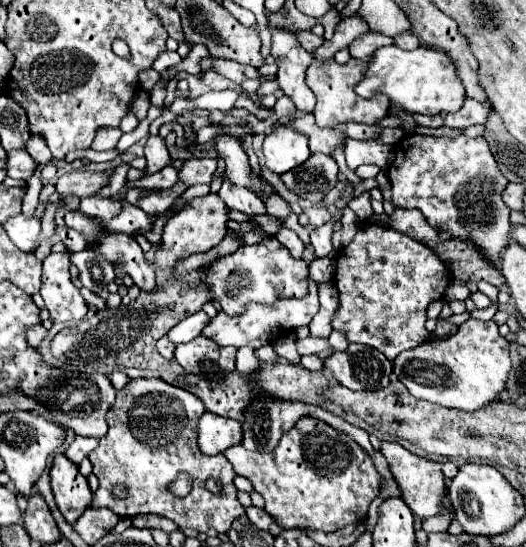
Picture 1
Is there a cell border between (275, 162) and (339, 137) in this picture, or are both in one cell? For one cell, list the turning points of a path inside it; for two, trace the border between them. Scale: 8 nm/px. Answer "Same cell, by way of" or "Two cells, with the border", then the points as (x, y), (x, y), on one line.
Two cells, with the border (288, 125), (307, 136), (309, 150), (312, 153)

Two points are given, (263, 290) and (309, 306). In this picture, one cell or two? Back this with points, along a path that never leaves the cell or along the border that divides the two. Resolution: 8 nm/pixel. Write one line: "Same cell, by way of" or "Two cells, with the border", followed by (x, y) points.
Two cells, with the border (234, 317), (244, 314), (246, 307), (250, 303), (269, 305), (278, 299), (304, 298), (304, 295), (307, 293), (308, 279), (310, 277)

